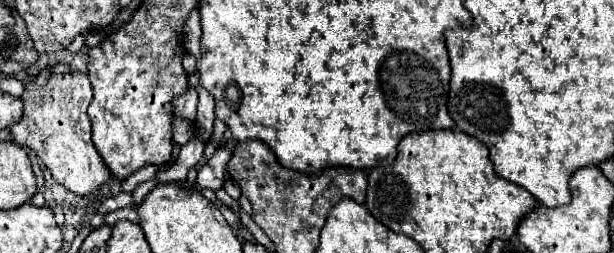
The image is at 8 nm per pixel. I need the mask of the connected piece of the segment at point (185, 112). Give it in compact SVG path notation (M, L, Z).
M187 92L185 96L179 96L175 102L175 116L187 118L187 120L195 120L195 112L197 112L197 92Z

